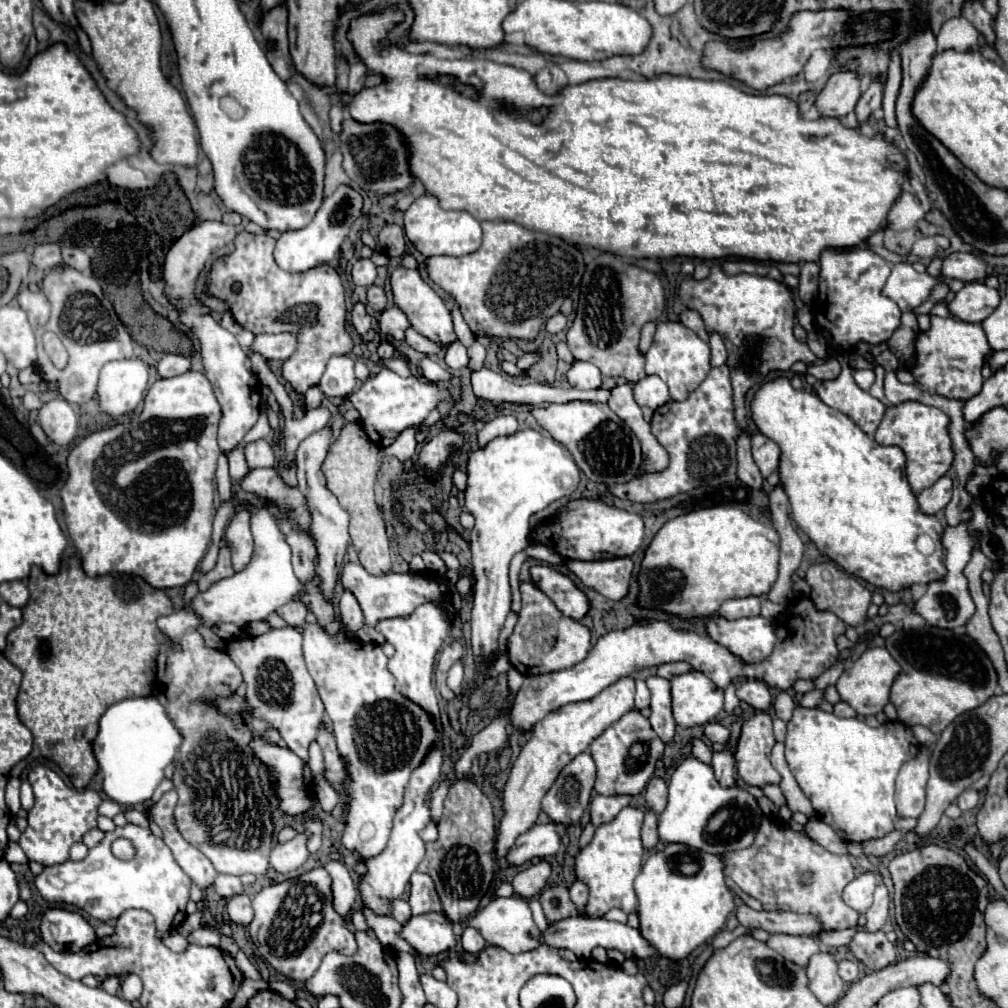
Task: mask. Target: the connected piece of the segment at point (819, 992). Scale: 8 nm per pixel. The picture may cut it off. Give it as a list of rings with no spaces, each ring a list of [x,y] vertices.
[[[832,952],[814,954],[806,970],[808,970],[808,980],[810,980],[808,986],[822,1004],[830,1006],[832,1002],[840,998],[840,994],[844,992],[844,982],[838,976],[838,960]]]

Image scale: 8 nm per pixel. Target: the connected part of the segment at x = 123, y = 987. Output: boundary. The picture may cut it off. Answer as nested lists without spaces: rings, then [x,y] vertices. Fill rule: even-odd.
[[[126,974],[122,978],[122,982],[120,982],[120,994],[128,1002],[138,1000],[140,994],[142,994],[142,982],[140,982],[140,978],[136,974]]]

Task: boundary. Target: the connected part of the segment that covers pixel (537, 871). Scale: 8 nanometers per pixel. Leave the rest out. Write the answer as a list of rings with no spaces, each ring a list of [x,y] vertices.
[[[540,860],[538,864],[532,864],[532,866],[528,866],[526,870],[520,870],[514,876],[514,880],[512,880],[514,892],[520,894],[522,898],[532,898],[532,896],[542,892],[542,888],[546,886],[546,880],[550,878],[550,874],[552,874],[550,862]]]

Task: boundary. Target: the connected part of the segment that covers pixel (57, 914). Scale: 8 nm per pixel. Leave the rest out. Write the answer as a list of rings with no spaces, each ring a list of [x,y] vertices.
[[[48,908],[42,914],[40,934],[46,944],[62,952],[78,952],[96,940],[96,930],[78,912],[66,908]]]

